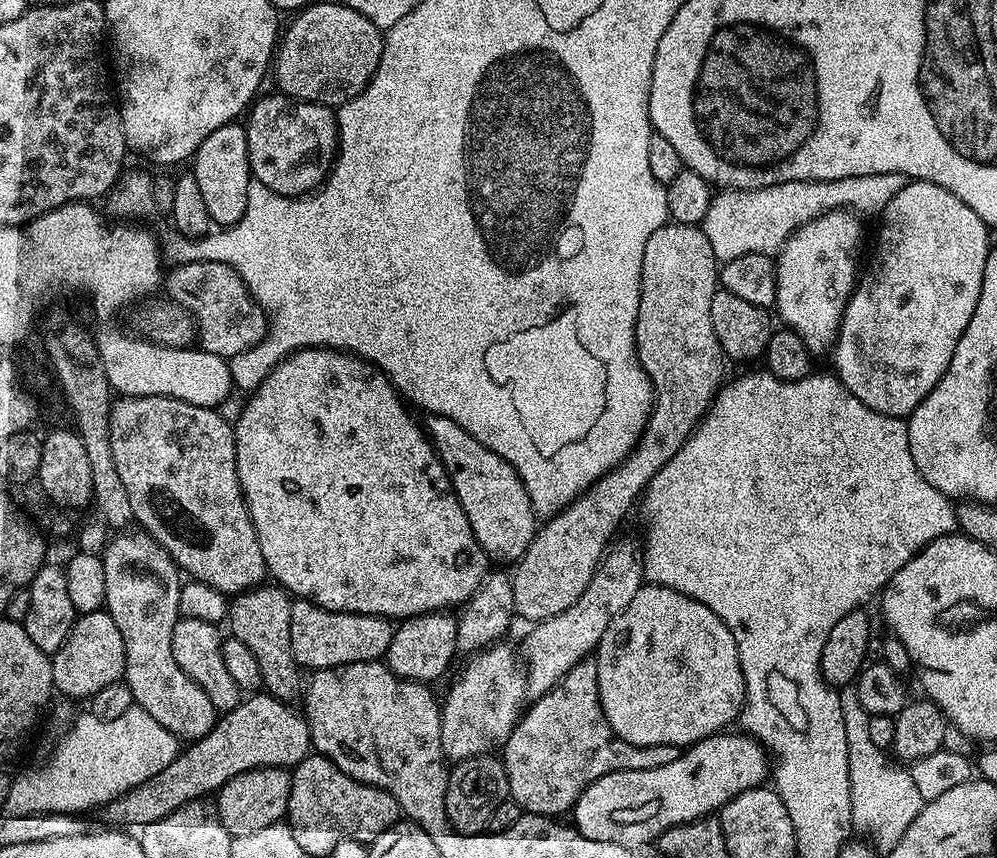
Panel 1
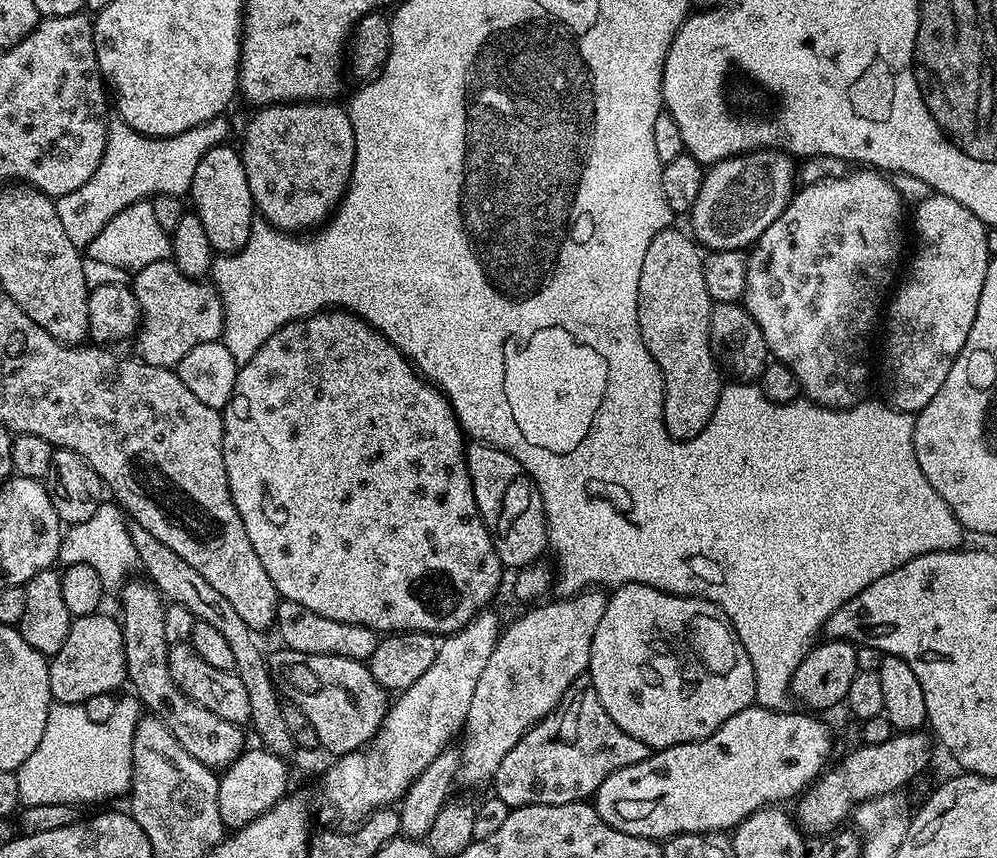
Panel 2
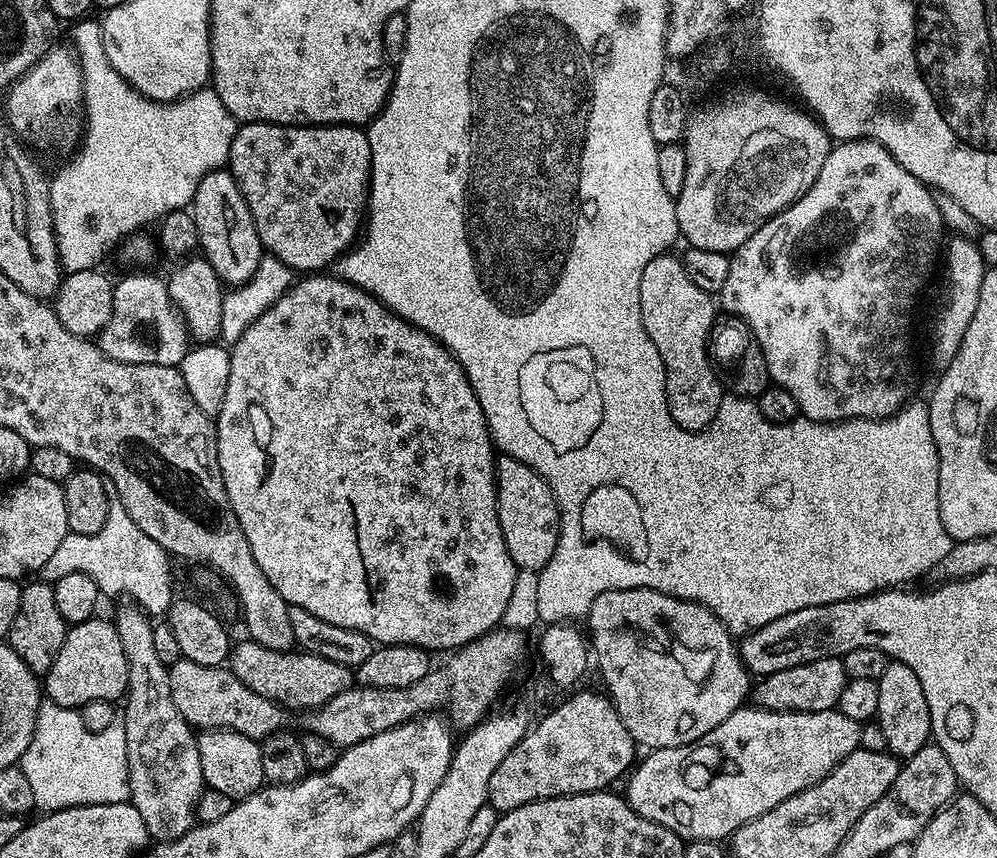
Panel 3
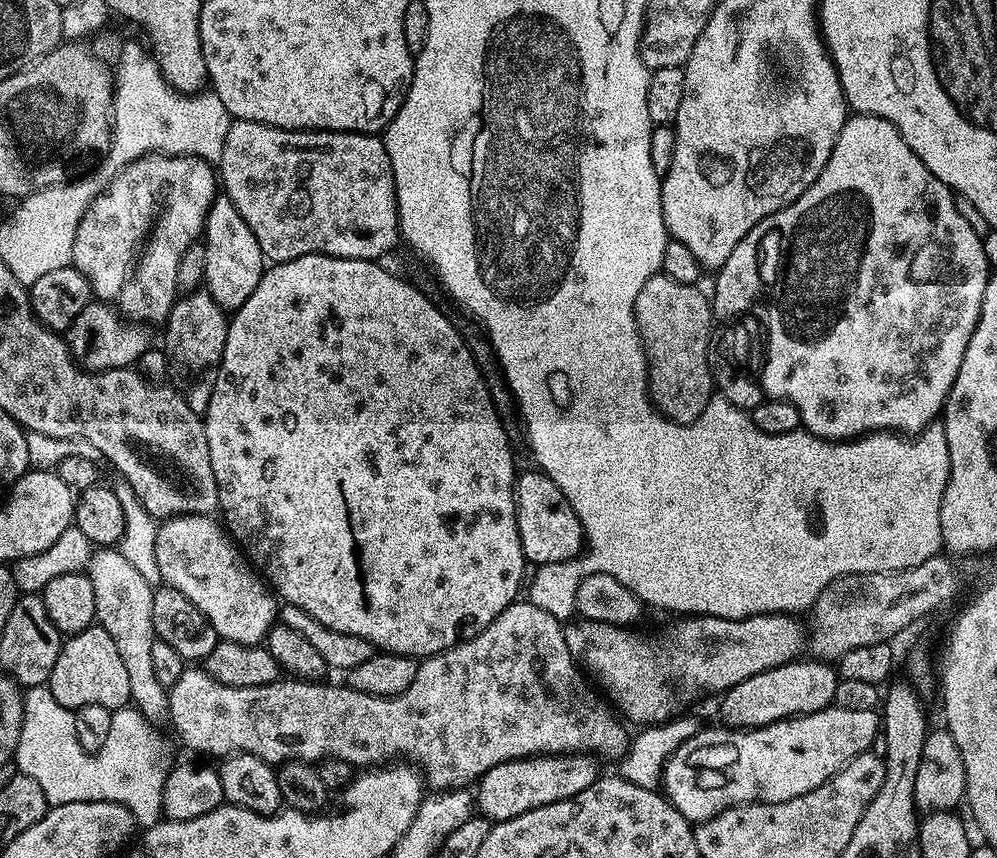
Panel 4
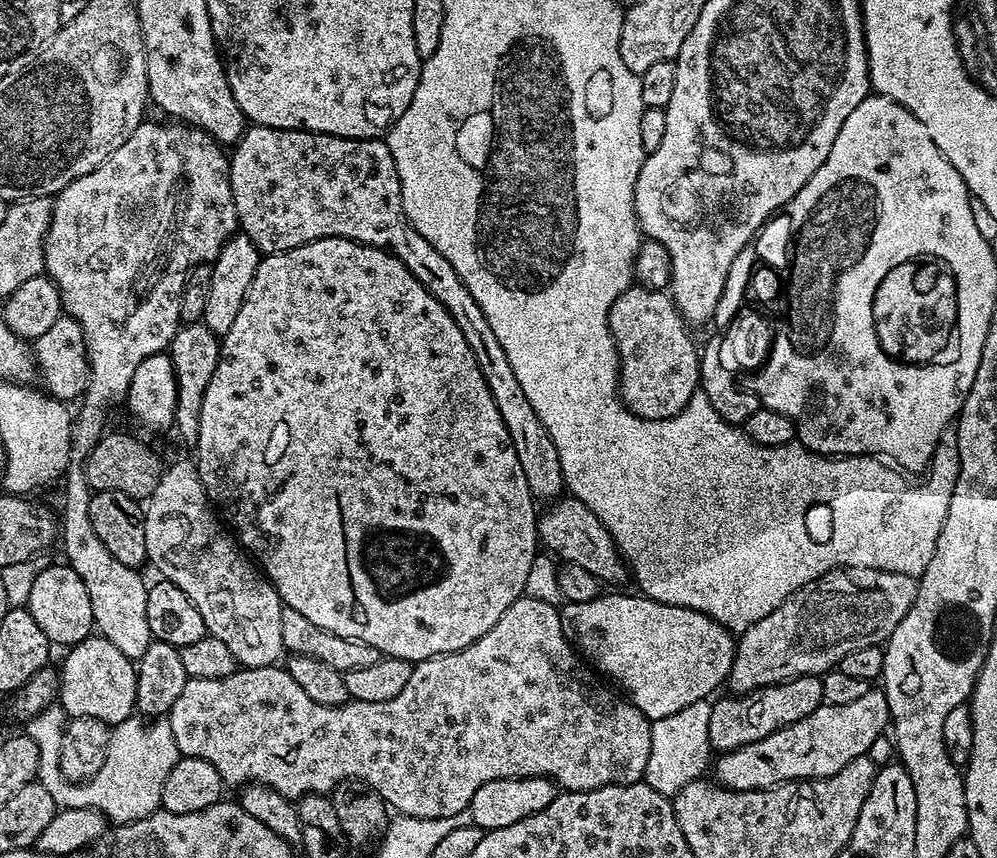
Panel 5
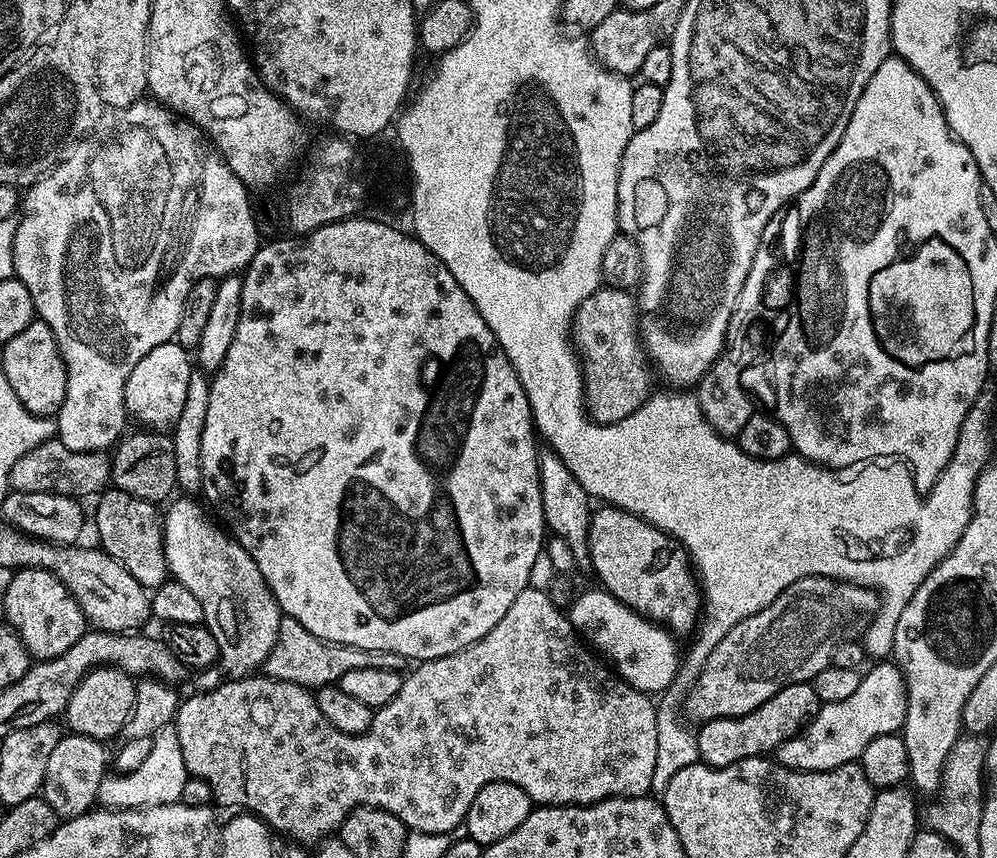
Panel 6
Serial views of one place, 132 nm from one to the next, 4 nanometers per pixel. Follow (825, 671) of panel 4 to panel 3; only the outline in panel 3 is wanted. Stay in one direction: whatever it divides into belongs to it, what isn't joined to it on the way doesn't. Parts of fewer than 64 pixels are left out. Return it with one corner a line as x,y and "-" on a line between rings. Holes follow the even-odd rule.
839,656
818,658
818,662
806,662
802,666
790,666
790,670
778,670
769,676
759,677
750,692
755,707
771,712
830,712
842,698
842,686
848,675
843,659

